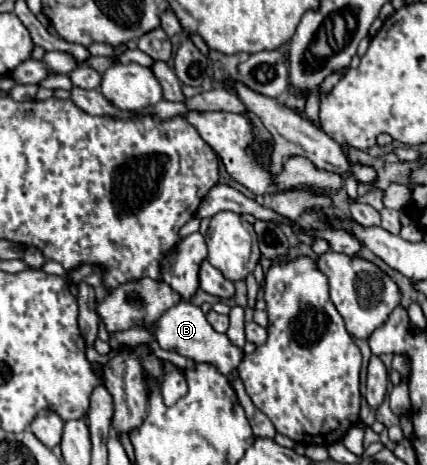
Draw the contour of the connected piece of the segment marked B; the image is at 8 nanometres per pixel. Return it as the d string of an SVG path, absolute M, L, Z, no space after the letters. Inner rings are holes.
M178 301L172 309L168 309L156 321L156 341L162 349L184 355L196 363L202 363L202 361L212 363L224 375L230 375L232 371L236 371L244 359L244 351L240 347L236 347L234 343L230 343L230 339L226 335L216 333L212 329L212 325L208 323L206 315L202 313L202 309L188 303L188 301Z

